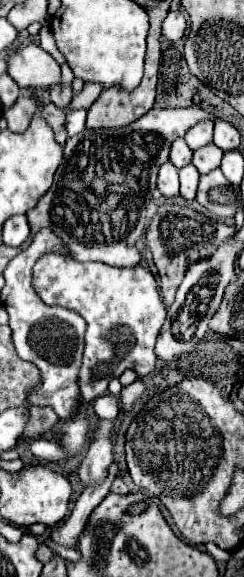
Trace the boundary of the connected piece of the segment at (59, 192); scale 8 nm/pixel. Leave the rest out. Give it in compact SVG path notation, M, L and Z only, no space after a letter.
M153 107L149 113L145 113L141 119L133 121L127 127L119 129L85 129L77 133L75 137L69 137L63 147L63 163L59 165L55 173L55 181L47 195L39 199L37 207L27 211L29 225L31 225L31 237L43 229L49 227L57 237L61 237L63 245L71 253L75 261L101 261L113 267L133 267L139 263L141 255L135 247L137 239L145 231L145 201L149 197L149 185L157 177L159 163L169 159L169 147L171 141L177 137L183 137L189 127L203 119L215 119L201 107L185 107L185 109L159 109Z

